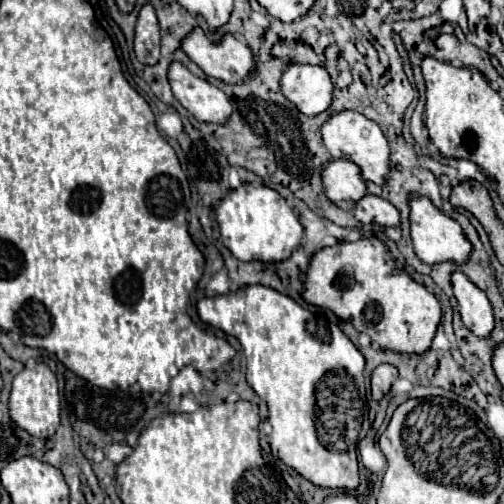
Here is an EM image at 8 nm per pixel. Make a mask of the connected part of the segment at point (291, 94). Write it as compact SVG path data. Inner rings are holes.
M292 64L282 76L284 96L306 116L316 116L332 104L332 78L322 66Z

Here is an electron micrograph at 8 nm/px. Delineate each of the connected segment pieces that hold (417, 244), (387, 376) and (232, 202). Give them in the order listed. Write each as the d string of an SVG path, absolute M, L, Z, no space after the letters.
M412 198L410 200L410 232L412 232L412 244L414 250L418 254L418 258L424 264L440 264L440 262L454 262L454 264L466 264L470 260L470 254L474 252L474 248L470 246L470 240L466 238L466 232L462 230L462 226L448 218L446 214L442 214L428 198Z
M380 364L374 372L372 372L372 398L378 402L378 400L382 400L386 394L388 394L388 390L390 390L390 386L392 386L392 382L398 378L398 370L394 368L394 366L390 366L390 364Z
M244 184L232 190L216 208L216 218L220 224L222 244L238 260L260 260L260 262L282 262L302 244L304 228L298 214L286 204L286 200L272 188Z

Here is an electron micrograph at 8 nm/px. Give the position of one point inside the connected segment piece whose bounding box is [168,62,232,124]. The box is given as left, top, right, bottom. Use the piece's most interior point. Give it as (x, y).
(205, 102)

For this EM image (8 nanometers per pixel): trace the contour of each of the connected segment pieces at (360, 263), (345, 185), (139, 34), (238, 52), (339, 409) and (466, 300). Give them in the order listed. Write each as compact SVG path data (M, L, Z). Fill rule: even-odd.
M360 238L356 242L340 242L336 246L318 250L306 272L304 298L310 304L332 310L342 320L352 322L358 332L368 334L380 348L402 354L424 354L430 348L442 320L442 310L436 296L422 284L414 282L404 270L398 270L388 248L378 238Z
M332 160L322 174L326 196L342 210L354 210L356 202L368 194L362 170L350 160Z
M150 4L140 10L136 22L136 38L134 38L134 52L142 64L154 66L160 60L160 28L156 12Z
M196 28L184 38L182 50L206 72L206 76L224 84L244 82L256 70L250 46L232 34L226 34L220 44L210 44L204 32Z
M260 284L240 288L236 294L202 298L198 302L198 314L202 322L220 328L226 334L236 336L240 340L248 360L246 380L254 388L254 392L268 404L268 412L270 412L268 420L272 424L272 434L268 440L272 454L316 486L354 490L358 486L358 460L357 450L350 450L350 446L356 446L358 442L358 434L364 422L364 414L368 412L368 404L364 410L358 410L358 392L364 390L364 356L350 342L350 338L336 324L328 322L326 316L314 314L302 308L290 296ZM334 368L340 370L340 378L332 378L328 380L328 384L316 386L316 382Z
M462 272L452 274L452 286L464 326L478 338L488 338L494 330L494 312L488 296Z

